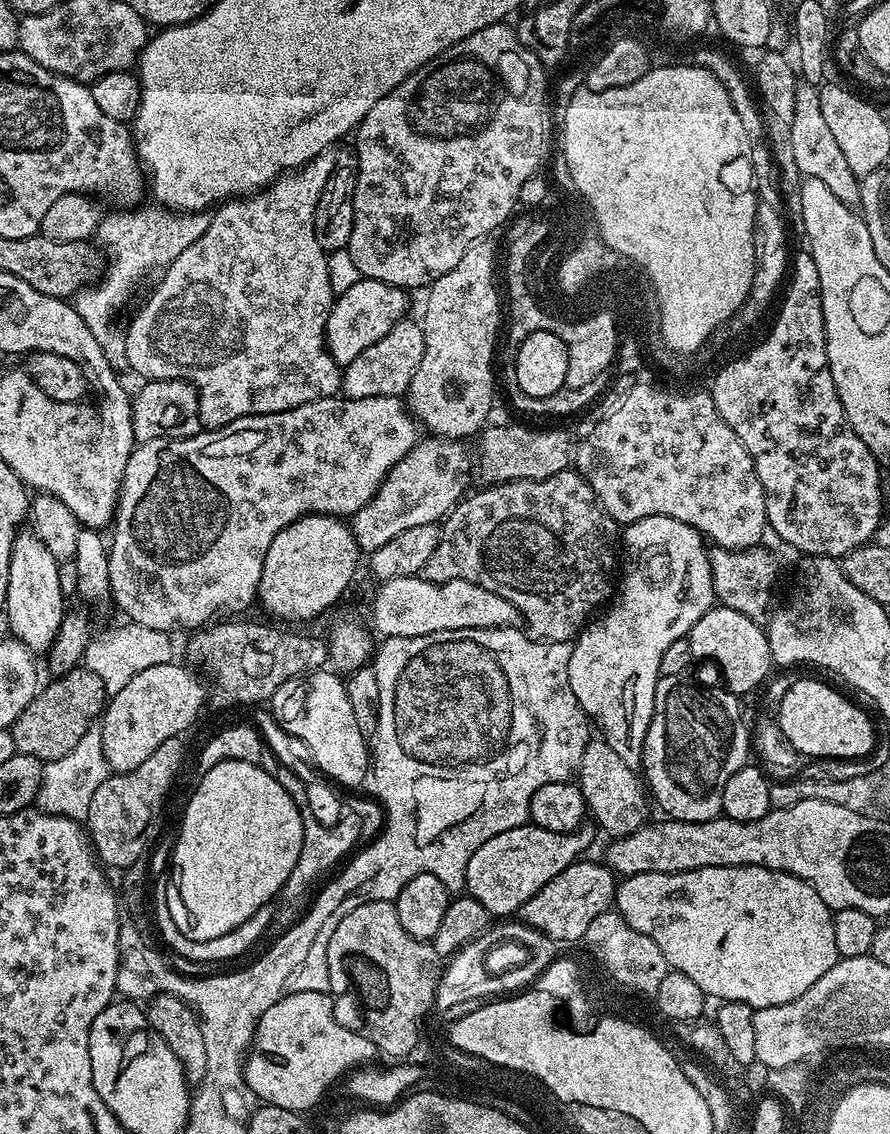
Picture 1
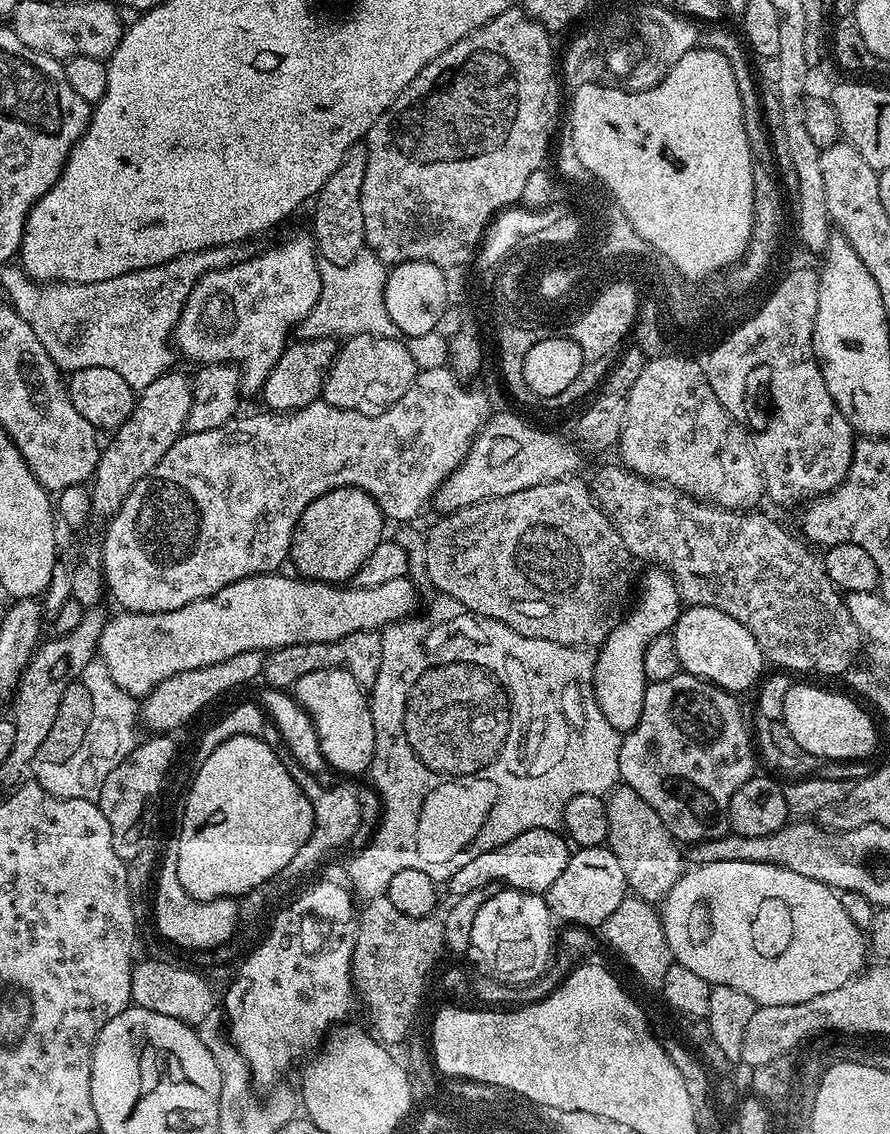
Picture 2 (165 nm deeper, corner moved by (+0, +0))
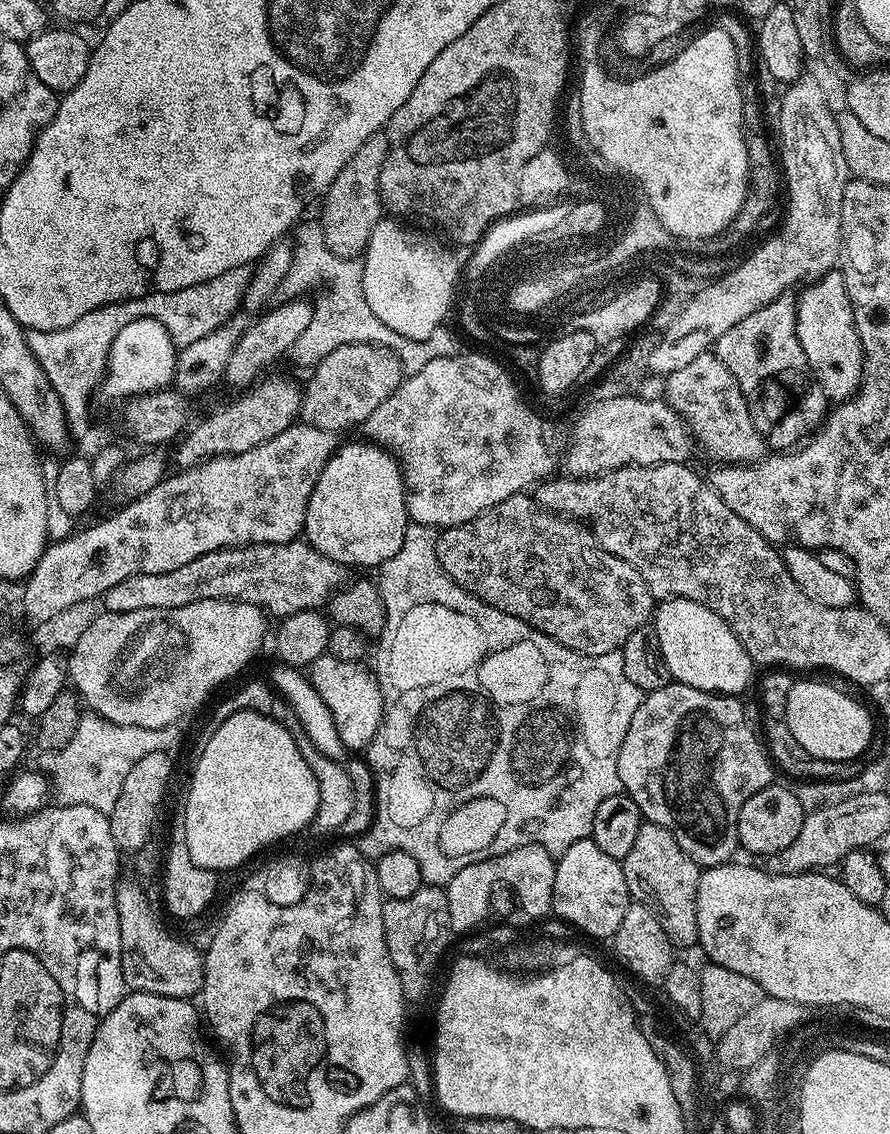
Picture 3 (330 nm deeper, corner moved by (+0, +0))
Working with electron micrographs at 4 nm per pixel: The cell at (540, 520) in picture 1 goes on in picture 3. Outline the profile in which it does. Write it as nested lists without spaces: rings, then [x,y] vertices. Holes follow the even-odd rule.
[[[528,494],[506,498],[470,522],[443,529],[436,536],[436,560],[462,590],[587,656],[619,650],[634,630],[645,627],[654,616],[652,592],[630,562],[607,552],[583,523],[541,508]]]

